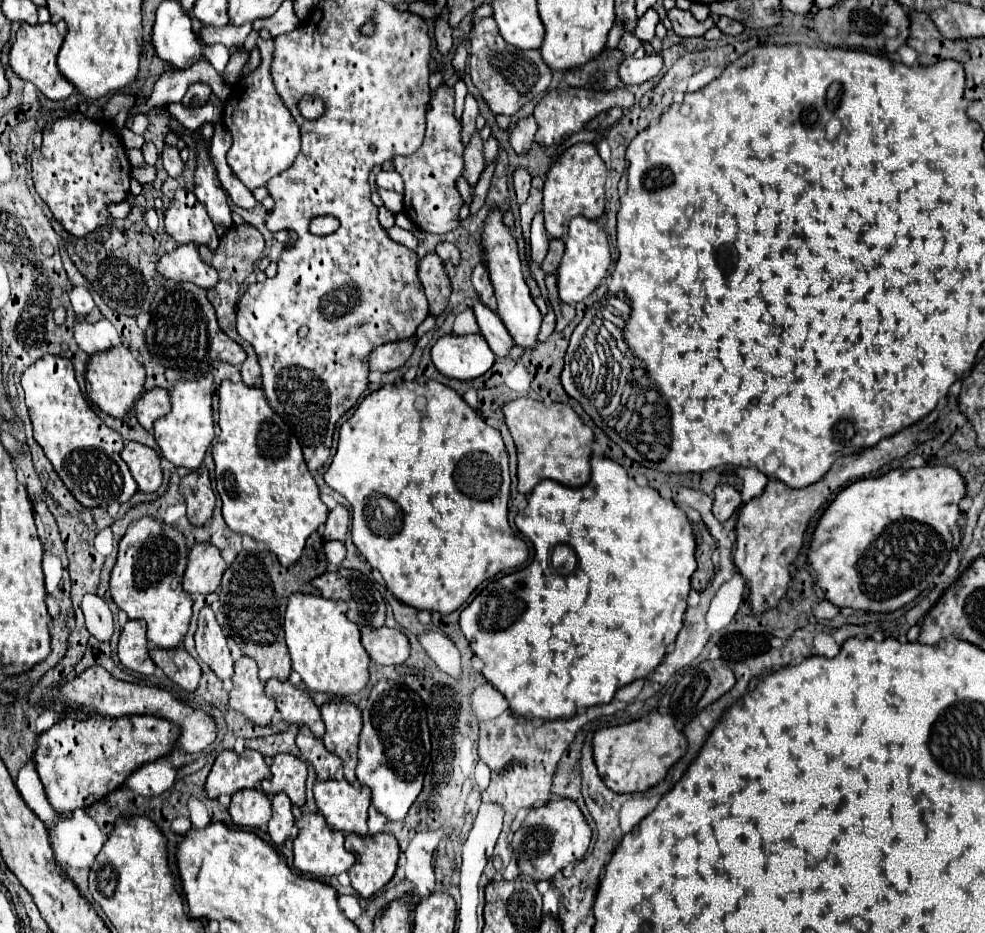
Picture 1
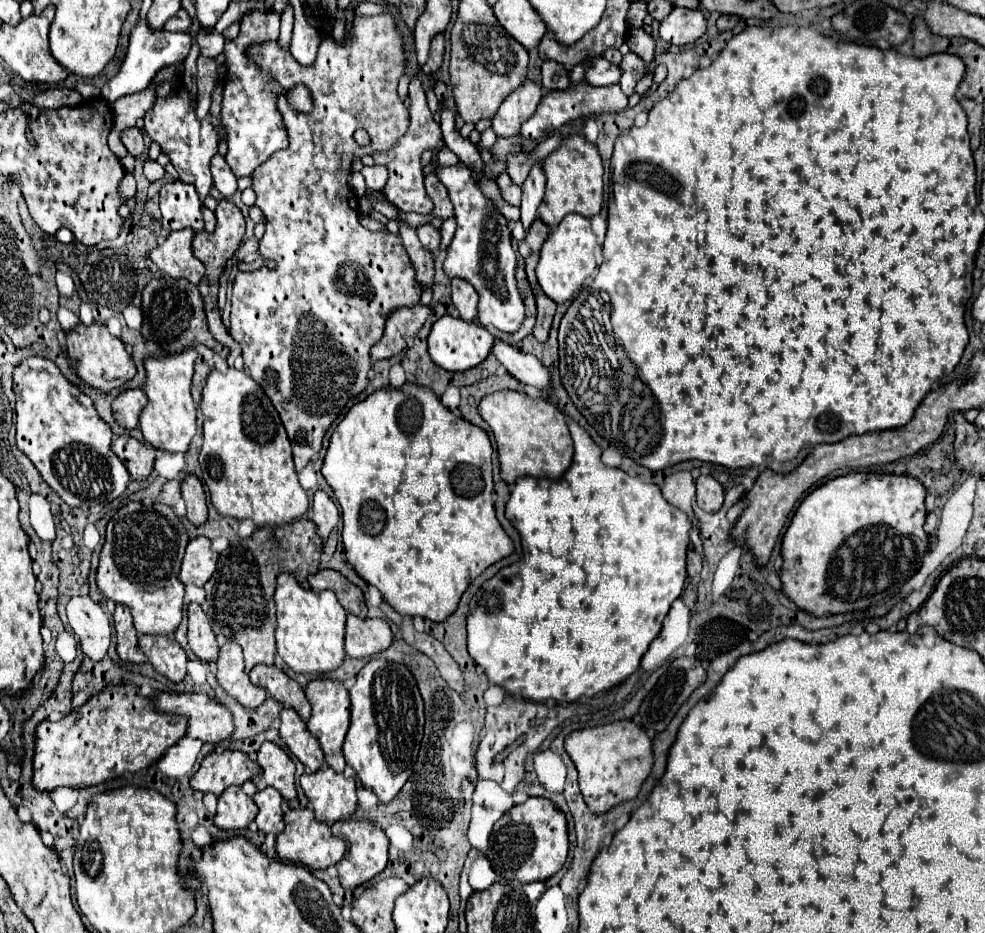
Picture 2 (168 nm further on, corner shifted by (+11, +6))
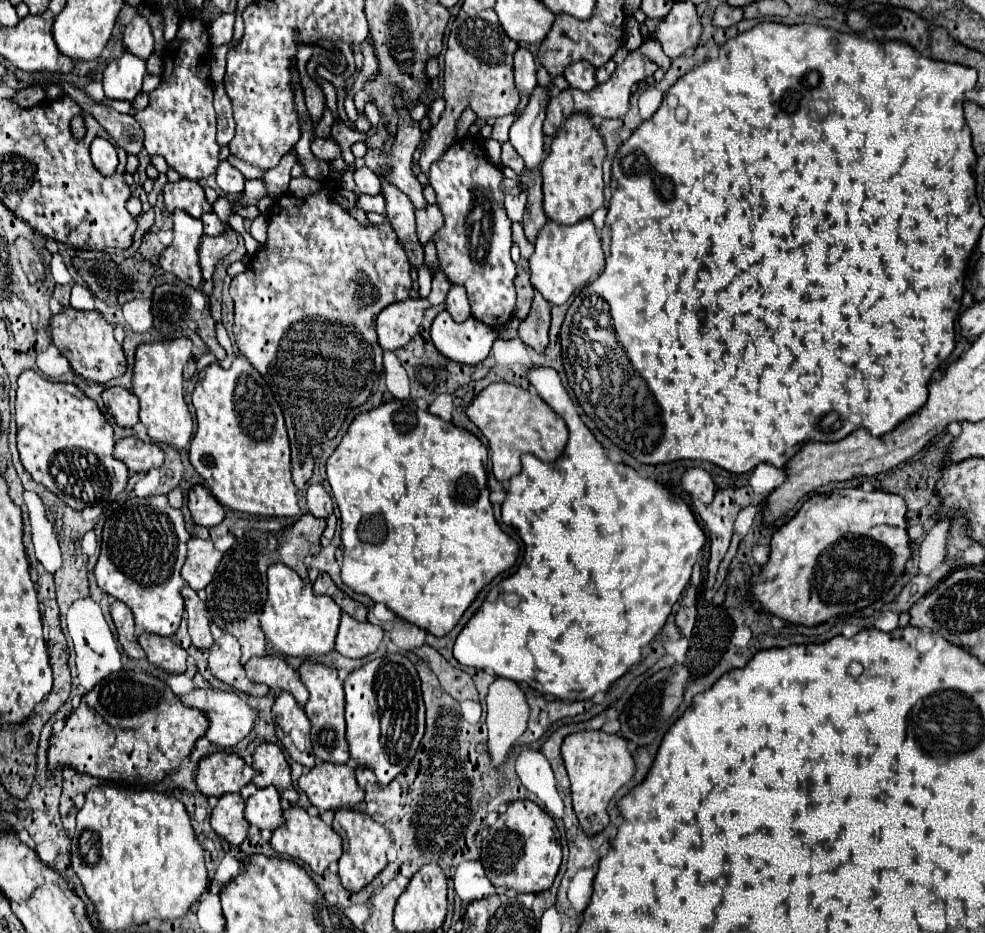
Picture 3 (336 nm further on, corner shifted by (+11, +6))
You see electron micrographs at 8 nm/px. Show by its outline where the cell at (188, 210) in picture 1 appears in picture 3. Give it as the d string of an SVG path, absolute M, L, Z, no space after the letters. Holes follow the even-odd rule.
M180 178L178 182L168 182L164 186L164 208L168 212L182 210L192 218L200 218L206 210L210 210L210 204L206 202L204 190L198 182Z

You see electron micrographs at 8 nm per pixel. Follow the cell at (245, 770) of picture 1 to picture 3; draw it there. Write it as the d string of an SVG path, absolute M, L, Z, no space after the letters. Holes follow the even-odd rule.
M214 752L198 762L196 786L204 796L240 792L242 786L252 780L254 772L256 770L252 766L246 766L238 754Z

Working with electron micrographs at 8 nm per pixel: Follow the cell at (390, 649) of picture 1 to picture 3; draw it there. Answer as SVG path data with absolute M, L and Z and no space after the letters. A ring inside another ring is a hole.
M342 614L340 630L336 636L336 650L348 658L364 658L378 650L384 638L384 630L370 622L358 622L348 614Z

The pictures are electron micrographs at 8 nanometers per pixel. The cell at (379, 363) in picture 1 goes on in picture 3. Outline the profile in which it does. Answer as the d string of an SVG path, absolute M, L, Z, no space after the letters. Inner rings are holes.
M408 298L384 308L378 314L378 344L382 350L398 350L408 344L422 326L424 312L430 308L430 302L424 298Z

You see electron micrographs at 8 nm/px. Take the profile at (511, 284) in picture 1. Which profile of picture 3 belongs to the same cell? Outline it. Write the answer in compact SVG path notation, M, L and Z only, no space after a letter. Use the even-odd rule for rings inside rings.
M470 136L454 142L432 164L428 180L436 190L438 208L444 214L444 230L434 236L442 272L452 284L466 286L476 320L494 328L506 324L516 306L516 264L510 258L512 222L504 210L504 192L500 188L504 180L502 172L488 162L484 146Z

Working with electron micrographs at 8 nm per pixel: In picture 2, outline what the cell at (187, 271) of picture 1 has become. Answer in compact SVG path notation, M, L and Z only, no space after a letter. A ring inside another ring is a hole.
M186 228L186 230L174 230L170 232L170 236L164 240L164 244L156 246L152 252L150 252L150 260L168 276L172 278L186 278L190 280L192 284L198 284L204 276L204 264L194 256L192 252L192 238L194 238L194 232L192 228Z

